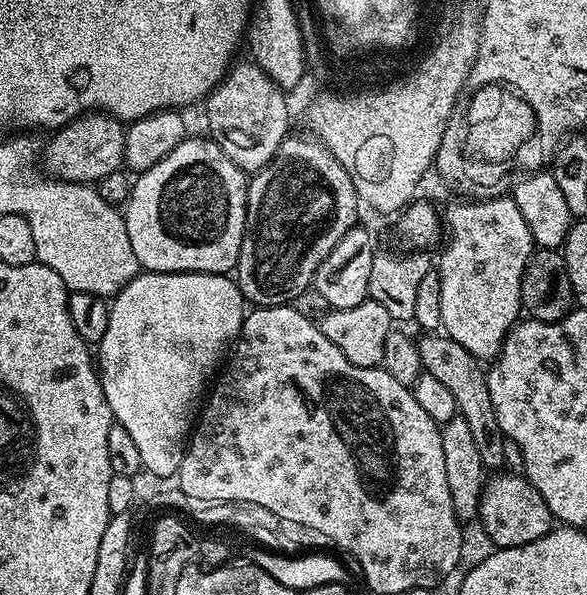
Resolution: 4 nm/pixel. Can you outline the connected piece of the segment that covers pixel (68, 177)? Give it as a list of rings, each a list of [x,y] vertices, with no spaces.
[[[87,113],[71,119],[65,127],[53,132],[54,141],[46,149],[47,176],[62,179],[65,183],[84,183],[87,185],[97,184],[100,177],[108,177],[108,173],[119,170],[123,166],[124,141],[126,140],[127,128],[123,120],[116,119],[105,113]]]

